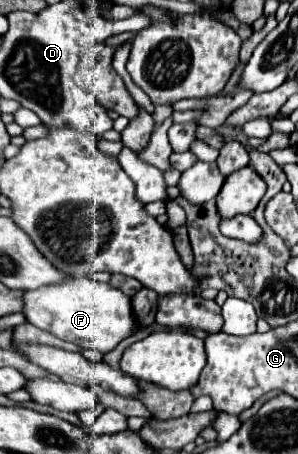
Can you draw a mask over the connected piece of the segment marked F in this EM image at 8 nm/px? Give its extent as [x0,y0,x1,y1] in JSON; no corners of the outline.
[24,277,136,353]

